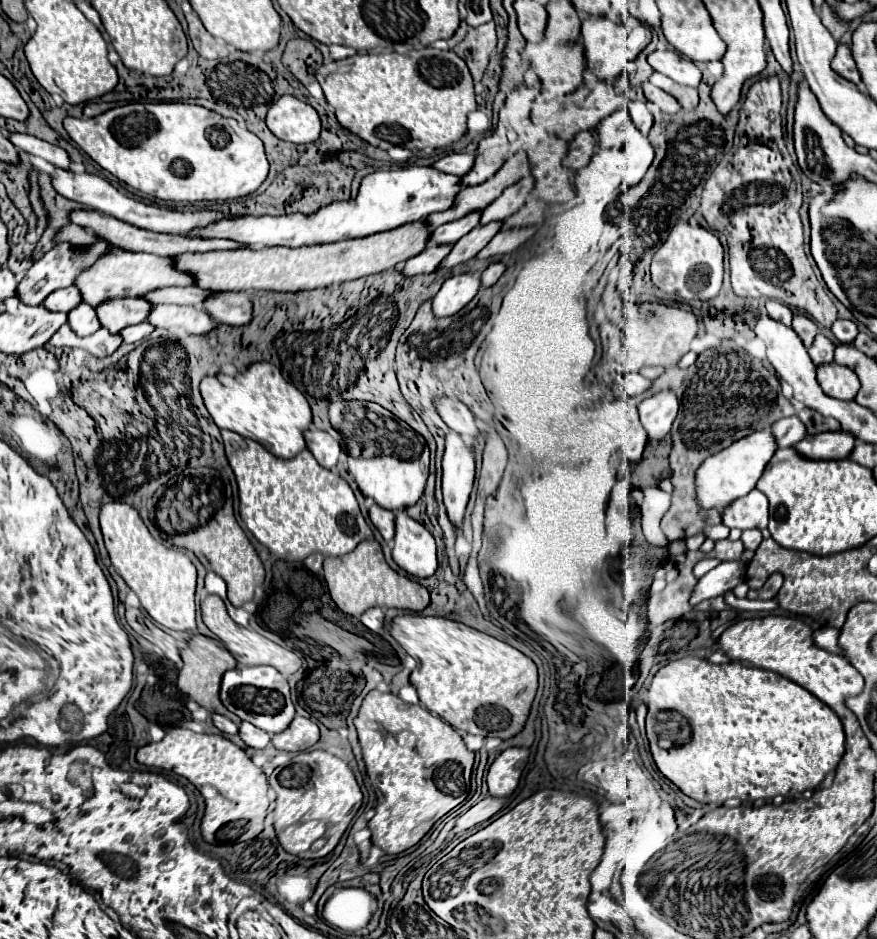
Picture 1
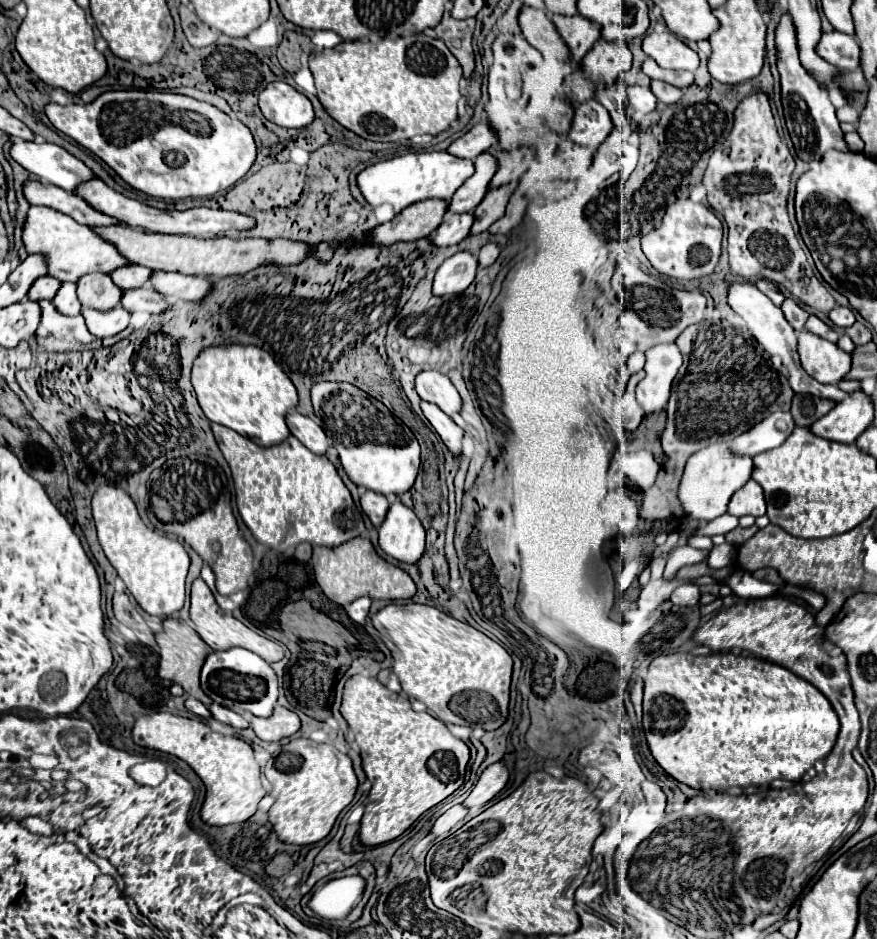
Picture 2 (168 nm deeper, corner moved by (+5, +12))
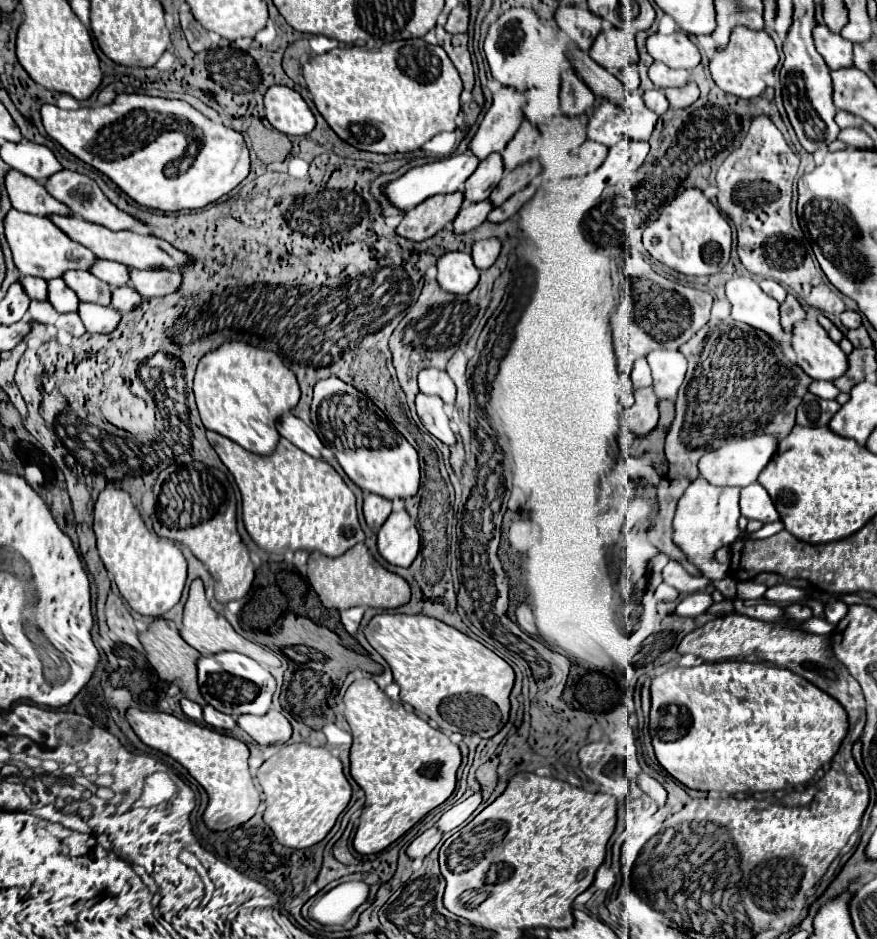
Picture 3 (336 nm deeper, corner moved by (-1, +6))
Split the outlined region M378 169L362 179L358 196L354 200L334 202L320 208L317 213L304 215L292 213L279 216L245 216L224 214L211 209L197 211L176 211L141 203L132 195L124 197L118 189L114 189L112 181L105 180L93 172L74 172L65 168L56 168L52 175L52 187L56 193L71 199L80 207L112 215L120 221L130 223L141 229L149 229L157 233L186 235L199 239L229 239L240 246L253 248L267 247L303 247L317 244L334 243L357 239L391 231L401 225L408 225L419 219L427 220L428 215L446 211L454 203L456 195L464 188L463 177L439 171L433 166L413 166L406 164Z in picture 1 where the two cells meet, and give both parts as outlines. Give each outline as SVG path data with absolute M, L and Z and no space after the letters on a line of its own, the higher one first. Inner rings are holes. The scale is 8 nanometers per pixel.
M406 164L378 169L362 179L358 196L354 200L334 202L320 208L317 213L304 215L292 213L279 216L245 216L233 219L219 219L205 227L196 227L186 234L190 238L229 239L240 246L253 248L303 247L357 239L391 231L401 225L408 225L428 215L446 211L454 203L456 195L464 188L463 177L439 171L433 166Z
M56 168L54 175L52 175L52 187L56 193L66 197L66 199L71 199L79 204L80 207L89 208L89 210L99 211L99 213L105 213L112 215L120 221L125 223L130 223L141 229L149 229L149 231L156 231L157 233L168 233L171 235L186 235L192 229L196 227L205 227L205 225L210 224L219 219L233 219L235 217L233 214L224 214L222 212L216 212L211 209L201 209L197 211L176 211L169 208L160 208L157 206L150 206L149 204L141 203L140 200L136 200L132 195L124 197L118 189L114 189L112 181L105 180L101 176L93 172L74 172L65 168Z

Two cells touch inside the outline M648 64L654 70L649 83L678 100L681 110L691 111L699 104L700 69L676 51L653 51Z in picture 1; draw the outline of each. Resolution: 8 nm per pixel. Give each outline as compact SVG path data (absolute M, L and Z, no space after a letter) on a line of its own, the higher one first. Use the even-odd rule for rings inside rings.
M653 51L648 54L648 64L654 70L680 85L699 88L700 69L687 57L676 51Z
M658 72L652 73L649 83L676 98L681 105L681 110L691 111L699 104L699 90L697 88L680 85Z

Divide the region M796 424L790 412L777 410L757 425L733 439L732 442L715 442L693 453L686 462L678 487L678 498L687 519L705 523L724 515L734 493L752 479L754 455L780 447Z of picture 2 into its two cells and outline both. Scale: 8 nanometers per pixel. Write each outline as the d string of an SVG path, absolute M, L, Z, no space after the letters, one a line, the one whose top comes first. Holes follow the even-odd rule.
M777 410L733 439L730 442L731 453L752 458L762 451L773 450L786 441L795 427L790 412Z
M715 442L693 453L686 462L678 498L687 519L705 523L724 515L734 493L752 479L753 458L731 453L730 442Z

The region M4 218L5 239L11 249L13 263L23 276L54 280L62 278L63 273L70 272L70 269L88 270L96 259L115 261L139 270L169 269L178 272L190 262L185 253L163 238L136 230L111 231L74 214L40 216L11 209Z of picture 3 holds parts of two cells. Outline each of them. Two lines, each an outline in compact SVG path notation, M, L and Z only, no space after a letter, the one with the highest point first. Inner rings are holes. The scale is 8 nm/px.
M11 209L4 218L5 239L11 249L13 263L23 276L54 280L62 278L63 273L70 272L70 269L88 270L97 259L92 251L67 237L67 234L46 219L46 216Z
M74 214L70 216L50 215L46 216L46 219L51 220L53 225L63 230L63 233L66 233L71 240L92 251L97 259L115 261L126 265L128 268L139 270L169 269L178 272L190 262L187 255L175 249L170 242L164 241L163 238L151 236L149 233L136 232L136 230L111 231L103 225L90 223L90 221Z

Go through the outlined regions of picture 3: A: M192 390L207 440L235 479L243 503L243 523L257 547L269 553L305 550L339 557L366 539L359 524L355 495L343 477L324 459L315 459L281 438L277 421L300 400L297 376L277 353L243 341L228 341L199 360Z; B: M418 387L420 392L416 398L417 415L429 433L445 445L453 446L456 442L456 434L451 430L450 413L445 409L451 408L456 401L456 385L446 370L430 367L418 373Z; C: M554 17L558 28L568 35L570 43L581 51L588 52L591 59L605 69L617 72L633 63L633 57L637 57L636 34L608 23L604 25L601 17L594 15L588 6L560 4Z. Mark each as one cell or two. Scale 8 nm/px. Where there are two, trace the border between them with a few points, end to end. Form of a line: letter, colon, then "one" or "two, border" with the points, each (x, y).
A: two, border (206, 430), (214, 430), (240, 444), (250, 452), (261, 455), (271, 454), (280, 437)
B: two, border (420, 392), (438, 396), (447, 407)
C: two, border (604, 25), (588, 48), (588, 51)

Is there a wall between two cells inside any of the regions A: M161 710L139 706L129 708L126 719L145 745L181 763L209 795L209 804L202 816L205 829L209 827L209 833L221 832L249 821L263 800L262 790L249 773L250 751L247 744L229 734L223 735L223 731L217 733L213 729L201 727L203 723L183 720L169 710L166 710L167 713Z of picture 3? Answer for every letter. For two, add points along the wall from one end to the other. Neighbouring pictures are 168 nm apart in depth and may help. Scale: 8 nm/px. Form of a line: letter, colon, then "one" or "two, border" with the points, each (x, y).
A: one

